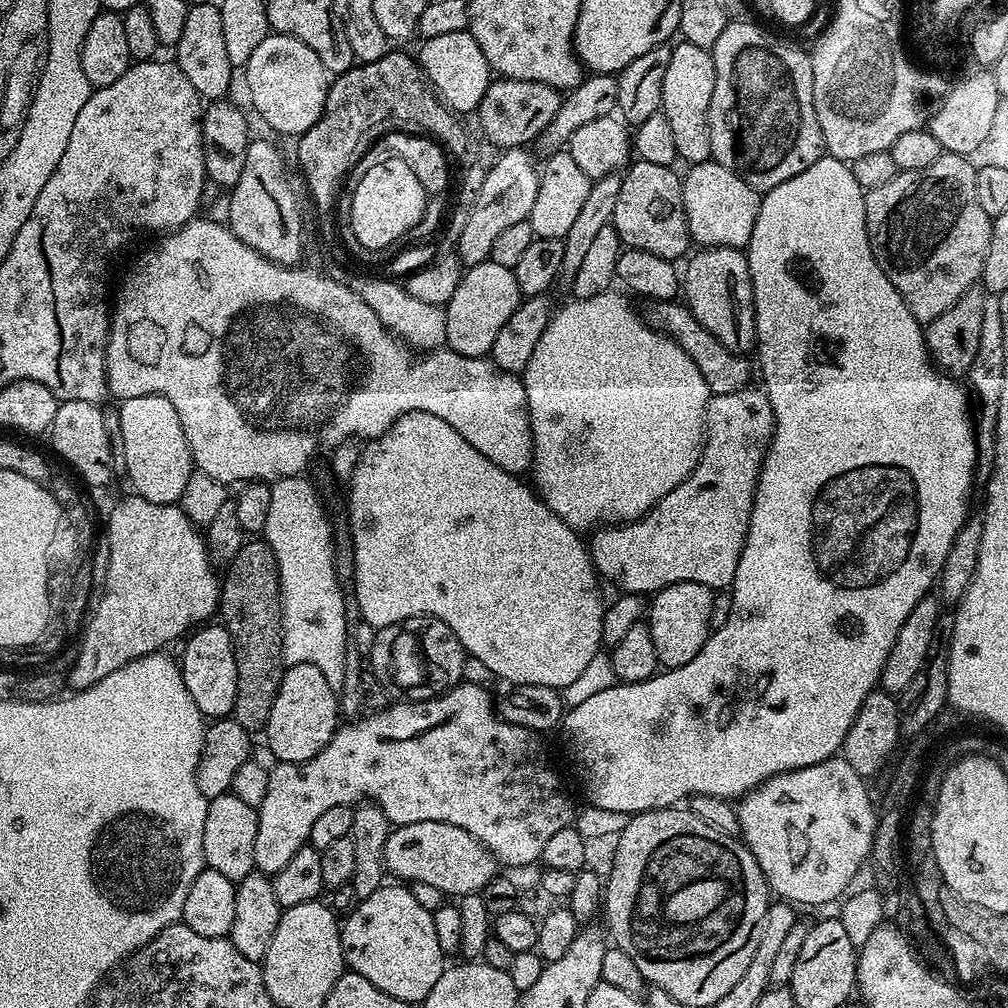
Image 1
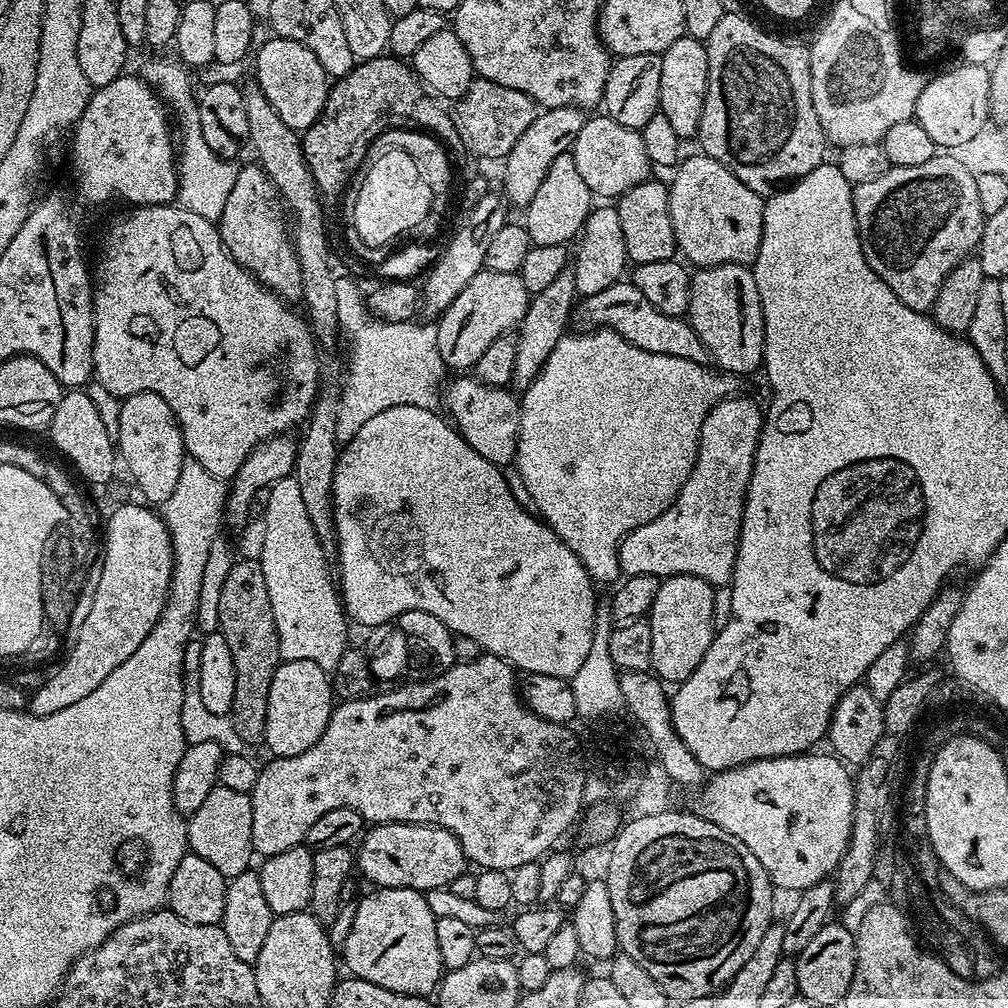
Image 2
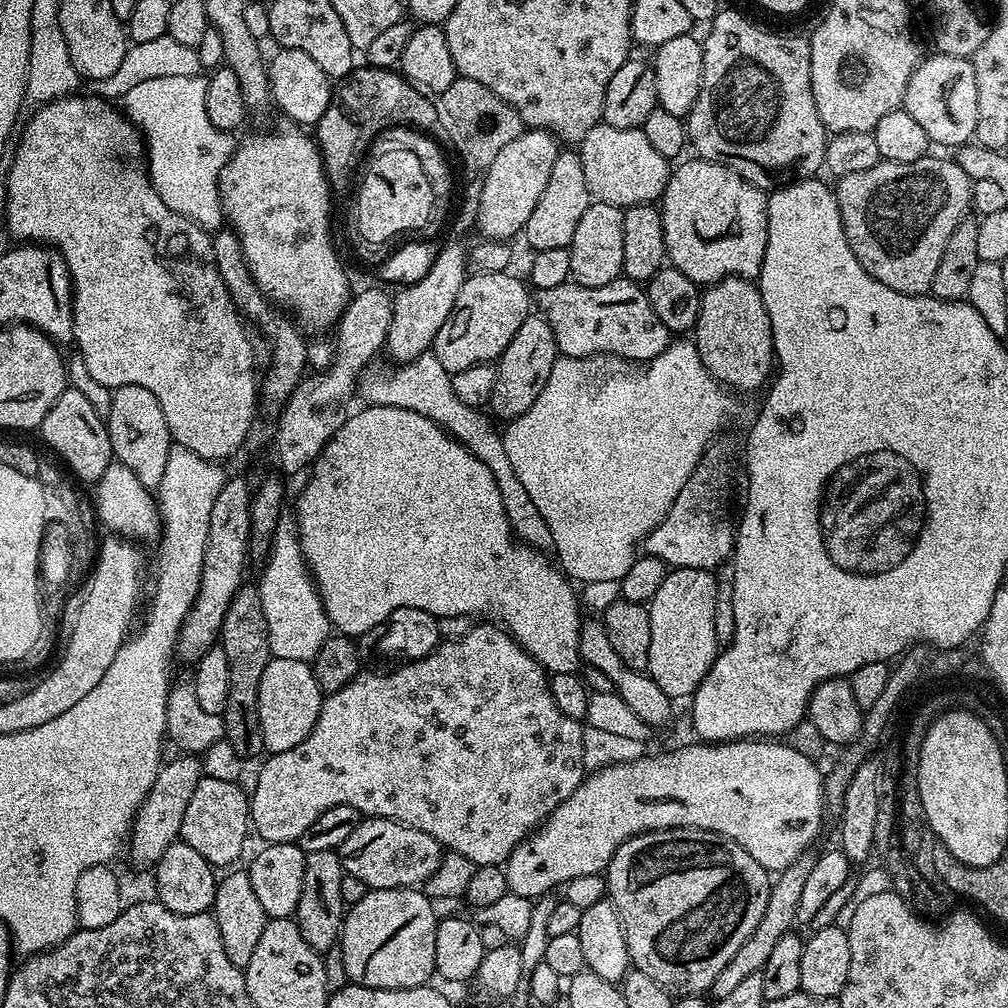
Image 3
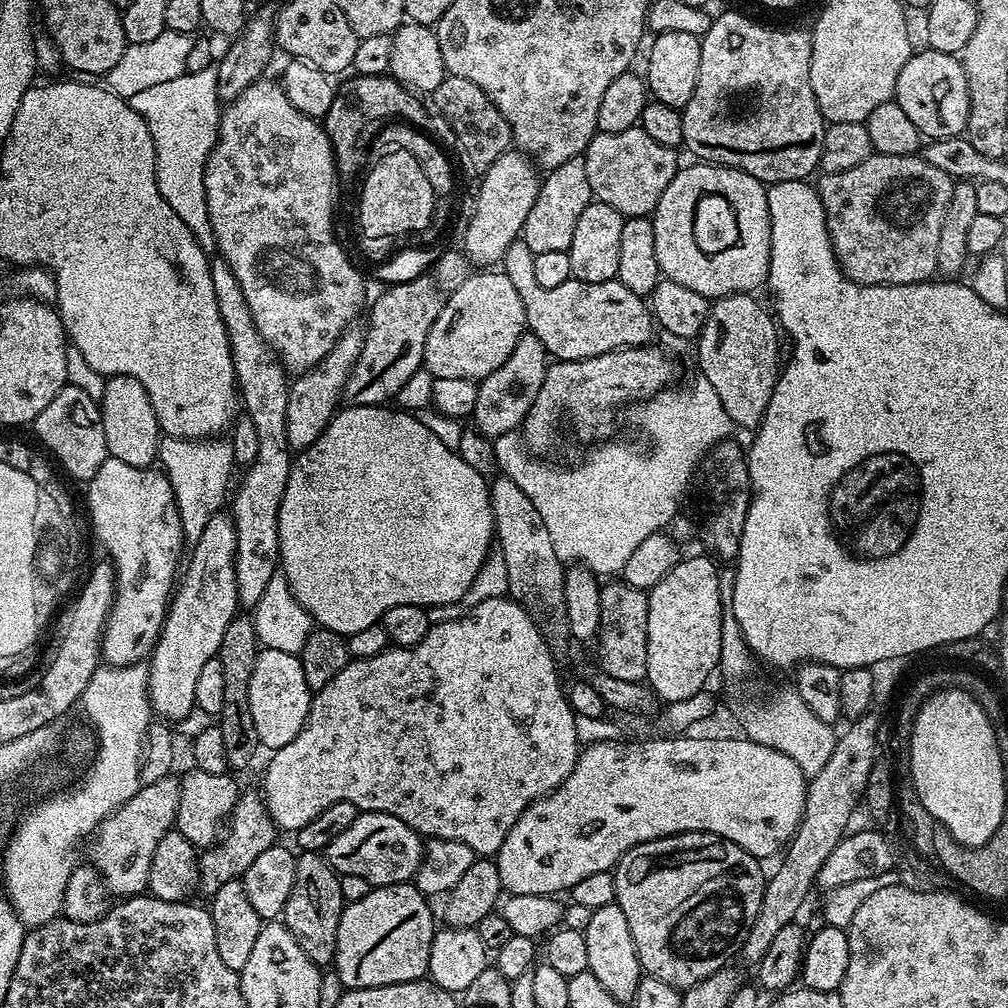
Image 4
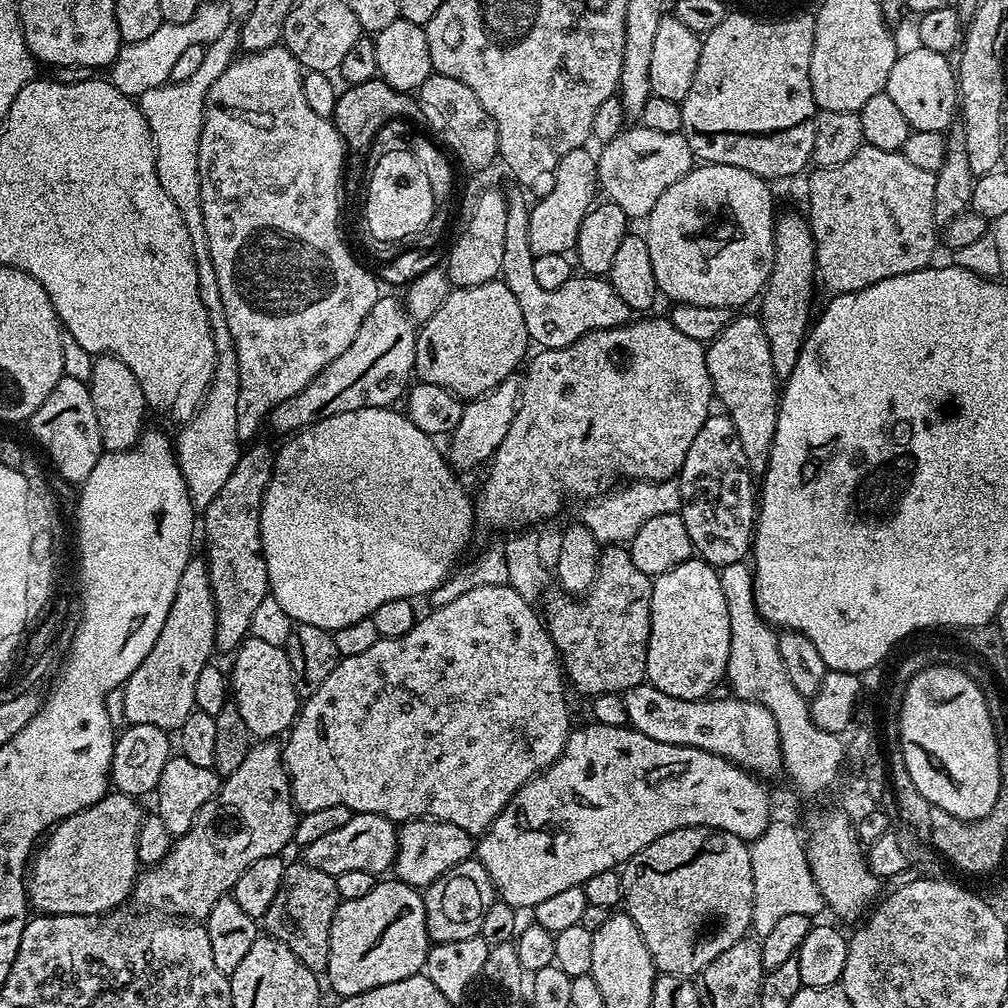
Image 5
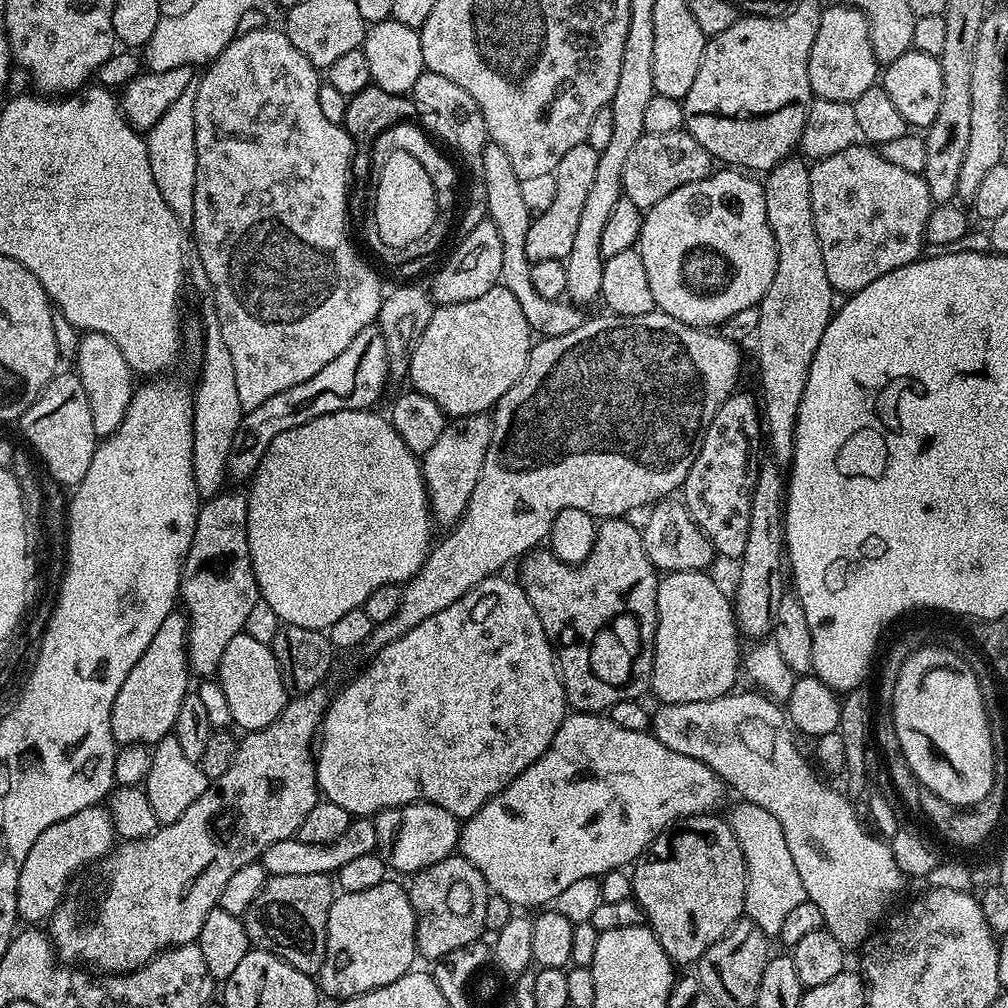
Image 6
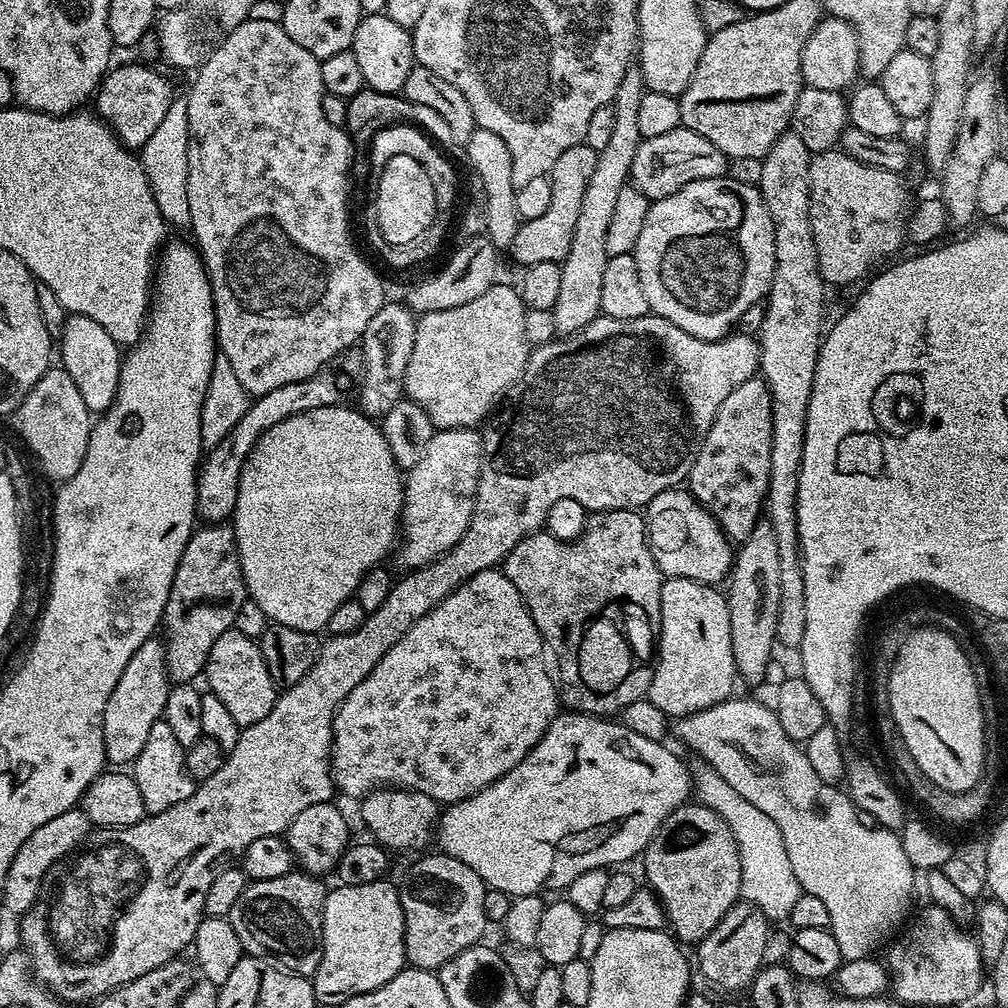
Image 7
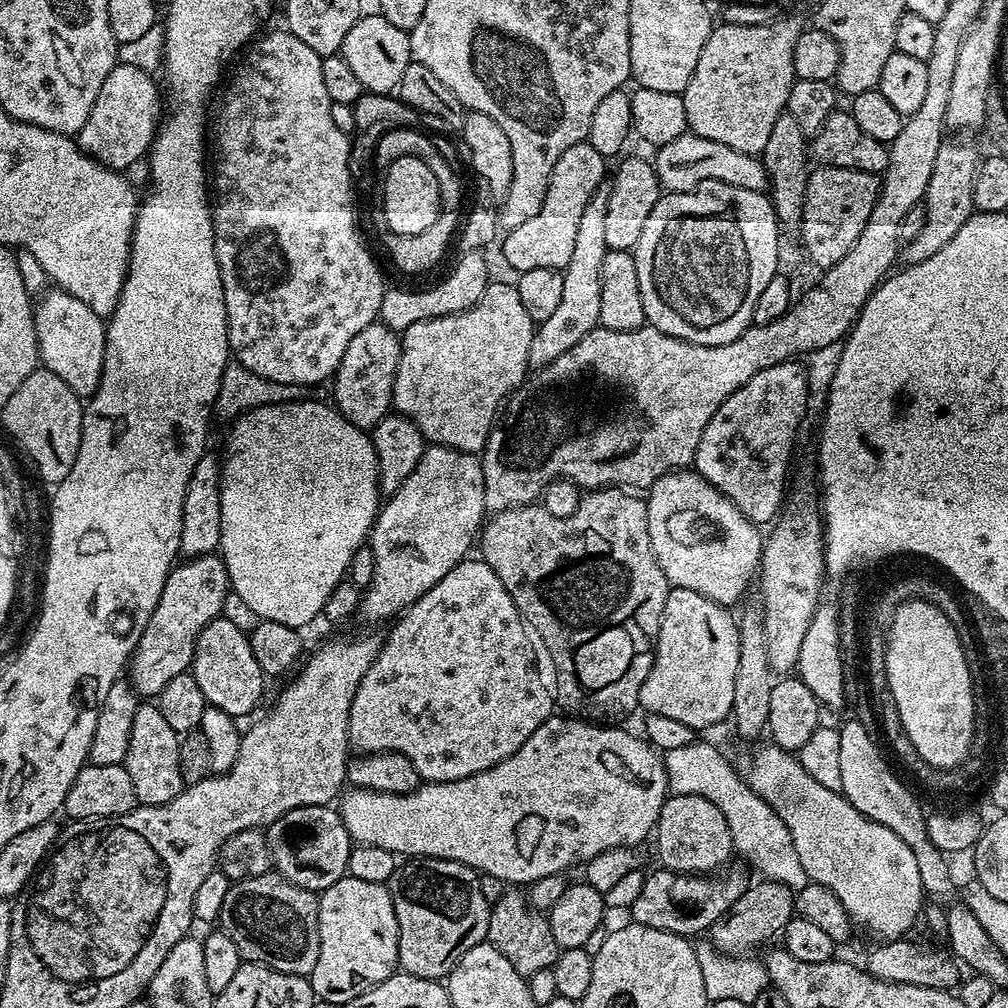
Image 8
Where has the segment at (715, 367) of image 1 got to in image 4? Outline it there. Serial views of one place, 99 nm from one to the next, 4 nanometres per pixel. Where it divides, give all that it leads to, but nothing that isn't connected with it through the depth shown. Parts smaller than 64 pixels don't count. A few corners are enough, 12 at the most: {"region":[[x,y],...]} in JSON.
{"region":[[523,238],[506,250],[527,331],[549,357],[643,348],[645,297],[618,279],[540,285]]}

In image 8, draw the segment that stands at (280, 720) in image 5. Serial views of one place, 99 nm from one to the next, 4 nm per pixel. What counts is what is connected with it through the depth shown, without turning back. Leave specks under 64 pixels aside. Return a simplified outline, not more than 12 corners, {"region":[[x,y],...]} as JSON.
{"region":[[223,618],[198,634],[190,671],[237,718],[266,683],[248,633]]}

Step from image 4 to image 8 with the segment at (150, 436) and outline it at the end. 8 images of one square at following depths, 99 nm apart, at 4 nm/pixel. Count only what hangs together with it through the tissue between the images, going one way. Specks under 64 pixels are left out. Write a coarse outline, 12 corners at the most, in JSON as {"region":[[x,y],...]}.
{"region":[[52,286],[35,301],[40,364],[81,398],[102,378],[105,321]]}

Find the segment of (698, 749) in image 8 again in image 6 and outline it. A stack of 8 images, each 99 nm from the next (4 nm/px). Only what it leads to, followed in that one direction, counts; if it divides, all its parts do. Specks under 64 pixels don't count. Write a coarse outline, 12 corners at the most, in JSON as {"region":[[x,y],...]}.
{"region":[[736,802],[726,819],[748,871],[747,919],[779,937],[808,899],[778,818]]}

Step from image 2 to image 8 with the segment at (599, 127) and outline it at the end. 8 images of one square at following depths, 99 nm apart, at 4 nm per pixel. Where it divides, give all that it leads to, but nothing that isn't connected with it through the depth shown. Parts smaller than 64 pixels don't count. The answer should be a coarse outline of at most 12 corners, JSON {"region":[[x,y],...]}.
{"region":[[695,134],[655,149],[665,193],[702,182],[764,192],[760,156]]}

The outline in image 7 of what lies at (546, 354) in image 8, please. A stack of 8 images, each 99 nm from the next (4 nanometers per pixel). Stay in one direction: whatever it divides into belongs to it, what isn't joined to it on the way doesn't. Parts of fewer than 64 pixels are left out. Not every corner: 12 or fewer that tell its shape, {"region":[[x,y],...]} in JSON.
{"region":[[639,67],[622,74],[614,130],[596,154],[562,286],[560,336],[601,315],[606,229],[641,142]]}

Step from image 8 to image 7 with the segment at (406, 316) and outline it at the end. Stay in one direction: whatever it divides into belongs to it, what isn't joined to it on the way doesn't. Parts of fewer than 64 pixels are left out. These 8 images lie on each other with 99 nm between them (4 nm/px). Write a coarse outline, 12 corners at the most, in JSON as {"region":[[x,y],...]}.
{"region":[[487,235],[463,241],[448,265],[409,290],[413,312],[474,302],[497,283]]}

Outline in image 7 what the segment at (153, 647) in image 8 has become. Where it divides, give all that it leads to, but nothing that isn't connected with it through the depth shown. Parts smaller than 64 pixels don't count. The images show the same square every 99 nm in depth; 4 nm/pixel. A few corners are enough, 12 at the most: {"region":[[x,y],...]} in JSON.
{"region":[[228,522],[182,550],[163,627],[168,678],[190,684],[248,587]]}

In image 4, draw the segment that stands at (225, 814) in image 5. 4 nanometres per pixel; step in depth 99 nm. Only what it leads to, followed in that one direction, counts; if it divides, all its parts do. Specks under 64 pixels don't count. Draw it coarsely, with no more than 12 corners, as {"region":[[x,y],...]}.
{"region":[[237,799],[226,831],[198,856],[198,888],[212,897],[271,844],[263,799]]}

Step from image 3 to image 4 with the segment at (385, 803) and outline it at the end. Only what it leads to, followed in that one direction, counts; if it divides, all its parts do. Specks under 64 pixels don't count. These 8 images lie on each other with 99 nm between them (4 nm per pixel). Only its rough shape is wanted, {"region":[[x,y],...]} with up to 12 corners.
{"region":[[503,596],[348,664],[275,749],[334,802],[492,858],[582,745]]}

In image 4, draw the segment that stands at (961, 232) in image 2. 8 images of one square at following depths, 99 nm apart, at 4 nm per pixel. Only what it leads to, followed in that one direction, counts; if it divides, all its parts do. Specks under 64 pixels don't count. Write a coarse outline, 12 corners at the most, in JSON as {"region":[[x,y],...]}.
{"region":[[874,154],[821,175],[855,284],[937,275],[953,177]]}

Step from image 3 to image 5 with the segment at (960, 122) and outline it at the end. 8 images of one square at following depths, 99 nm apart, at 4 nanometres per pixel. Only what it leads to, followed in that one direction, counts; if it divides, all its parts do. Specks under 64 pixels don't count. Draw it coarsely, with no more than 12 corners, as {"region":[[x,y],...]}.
{"region":[[943,52],[897,55],[884,91],[912,129],[947,133],[958,72]]}

